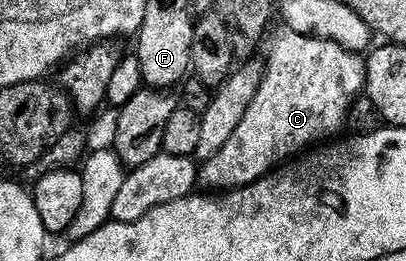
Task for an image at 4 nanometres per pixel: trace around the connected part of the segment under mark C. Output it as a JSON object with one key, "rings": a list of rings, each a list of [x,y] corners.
{"rings":[[[288,28],[273,38],[269,46],[269,59],[263,62],[261,86],[255,92],[243,120],[239,120],[239,128],[215,152],[215,156],[204,159],[197,171],[197,186],[205,192],[228,192],[238,190],[241,186],[249,186],[264,178],[271,170],[290,161],[294,156],[332,139],[342,133],[341,125],[349,114],[349,102],[353,102],[366,89],[366,59],[360,53],[345,50],[339,44],[322,38],[312,38]]]}

